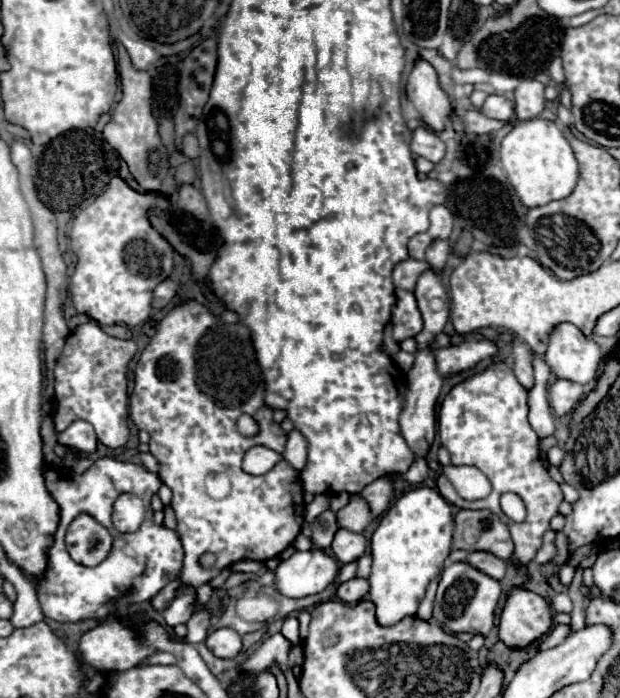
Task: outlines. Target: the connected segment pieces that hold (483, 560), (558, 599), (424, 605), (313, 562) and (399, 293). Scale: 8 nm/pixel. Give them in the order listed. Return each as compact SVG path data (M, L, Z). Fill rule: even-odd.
M475 551L475 553L471 553L467 563L477 567L479 571L487 573L493 579L501 579L505 575L505 571L507 571L507 563L503 559L499 559L499 557L495 557L493 553L487 553L487 551Z
M565 591L559 593L559 595L555 595L551 607L553 607L553 611L557 611L557 613L571 613L571 599L569 599L569 595L567 595Z
M431 581L429 587L427 587L427 593L419 605L419 611L417 611L417 617L421 619L431 619L431 611L433 611L433 599L435 599L435 591L437 591L437 581Z
M295 551L275 569L275 587L287 597L307 597L321 593L337 575L339 565L327 551Z
M395 289L393 295L395 295L395 307L391 313L391 323L393 323L395 341L415 337L423 329L423 319L417 309L413 293L405 289Z

